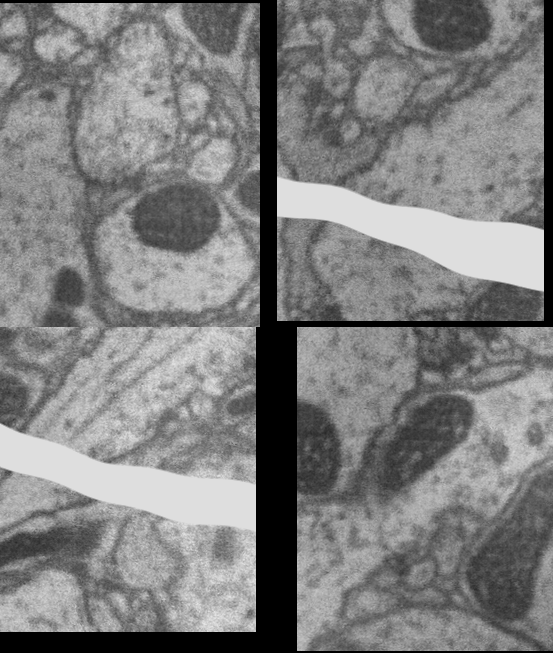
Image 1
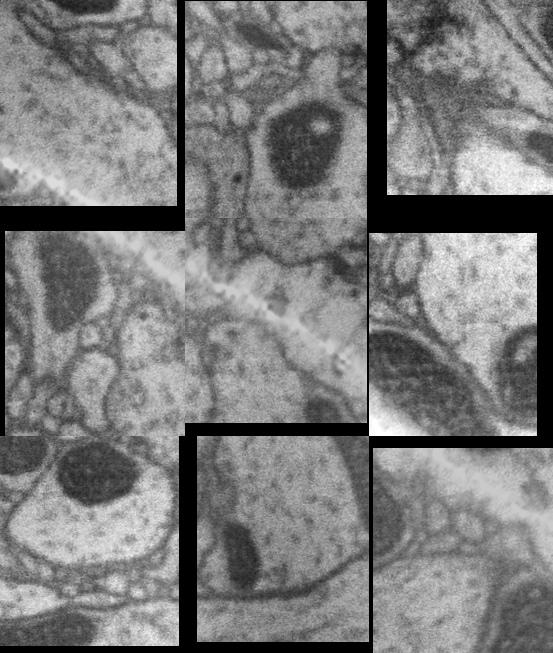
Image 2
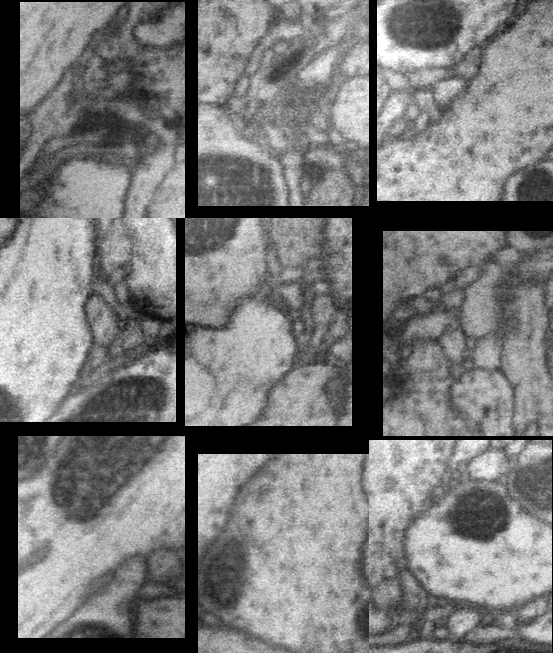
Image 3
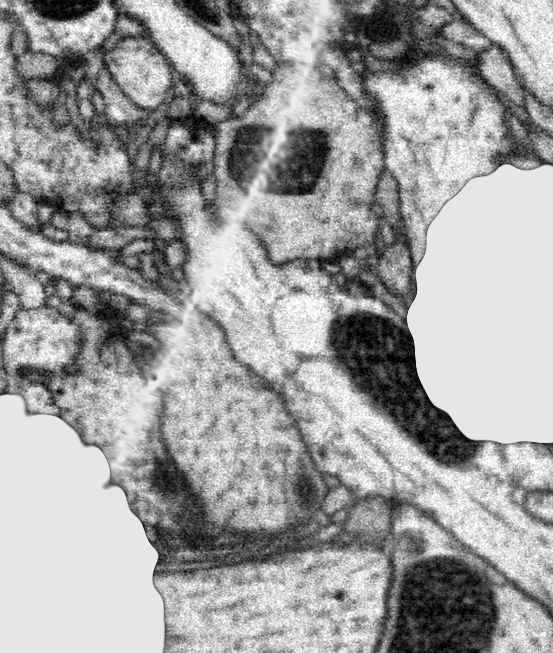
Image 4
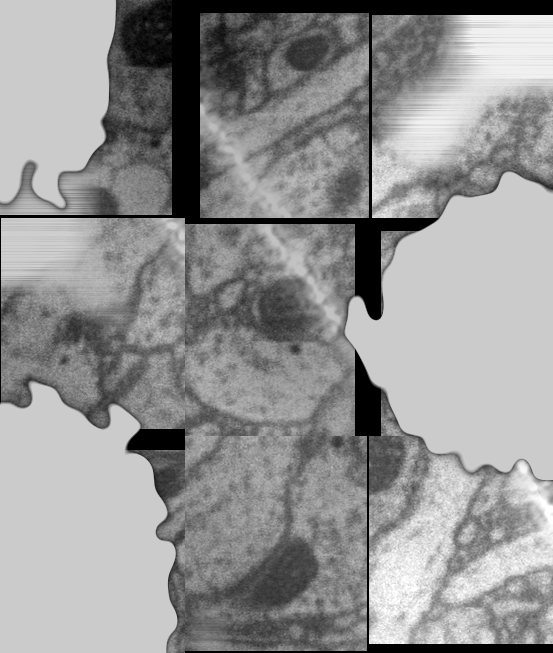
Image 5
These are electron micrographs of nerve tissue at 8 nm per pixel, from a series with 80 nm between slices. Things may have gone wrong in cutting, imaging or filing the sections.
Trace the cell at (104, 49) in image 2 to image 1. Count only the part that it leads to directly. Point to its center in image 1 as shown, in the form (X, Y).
(428, 91)

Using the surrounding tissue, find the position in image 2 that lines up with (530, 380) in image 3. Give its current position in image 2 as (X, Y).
(49, 360)

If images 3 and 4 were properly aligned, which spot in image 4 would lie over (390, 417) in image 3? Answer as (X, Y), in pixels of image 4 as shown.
(124, 355)

